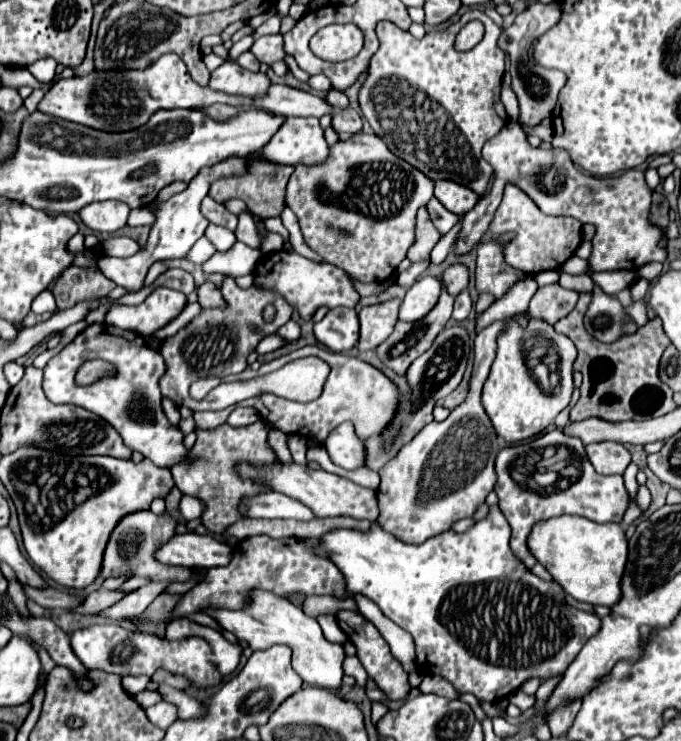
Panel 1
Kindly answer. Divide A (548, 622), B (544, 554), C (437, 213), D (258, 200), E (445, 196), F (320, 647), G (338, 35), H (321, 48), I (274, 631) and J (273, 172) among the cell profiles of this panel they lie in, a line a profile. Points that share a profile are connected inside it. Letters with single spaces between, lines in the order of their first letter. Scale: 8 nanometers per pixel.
A
B
C
D J
E
F I
G H

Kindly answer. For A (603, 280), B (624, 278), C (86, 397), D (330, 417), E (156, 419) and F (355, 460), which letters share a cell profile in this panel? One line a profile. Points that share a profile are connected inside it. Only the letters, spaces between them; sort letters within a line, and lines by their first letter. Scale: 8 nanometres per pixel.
A B
C E
D
F

